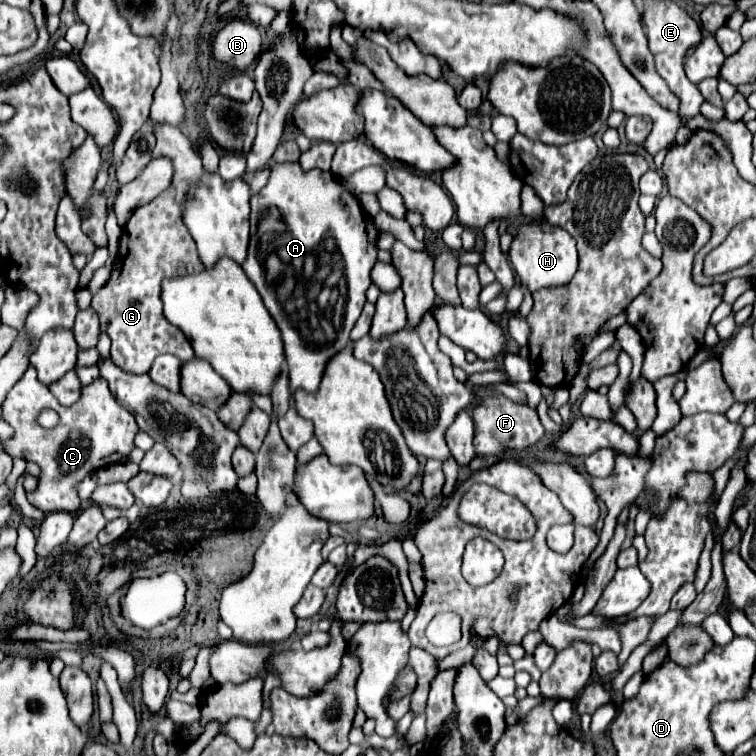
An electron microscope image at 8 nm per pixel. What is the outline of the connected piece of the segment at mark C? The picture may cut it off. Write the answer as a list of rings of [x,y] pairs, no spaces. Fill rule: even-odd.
[[[28,366],[20,382],[16,382],[16,386],[10,390],[6,402],[2,404],[2,416],[14,428],[14,438],[4,444],[4,450],[12,456],[32,460],[42,468],[38,488],[28,494],[28,500],[44,512],[76,512],[76,484],[90,472],[128,458],[128,454],[134,450],[134,438],[140,432],[132,414],[114,400],[104,378],[84,386],[80,400],[66,408],[42,382],[38,382],[34,366]],[[42,408],[54,408],[60,414],[60,424],[56,428],[44,430],[38,426],[36,416]]]

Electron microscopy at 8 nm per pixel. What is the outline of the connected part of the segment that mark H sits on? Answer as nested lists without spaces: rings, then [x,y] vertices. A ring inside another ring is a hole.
[[[544,220],[522,224],[510,248],[510,262],[520,278],[520,284],[524,284],[530,292],[536,292],[542,288],[564,286],[570,282],[570,278],[578,270],[576,240],[564,228],[550,226]]]

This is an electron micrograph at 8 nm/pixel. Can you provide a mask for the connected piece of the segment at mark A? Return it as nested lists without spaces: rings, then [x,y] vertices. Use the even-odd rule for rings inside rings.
[[[294,162],[294,164],[272,164],[272,174],[270,174],[270,180],[268,184],[256,194],[250,198],[250,206],[252,206],[252,214],[250,214],[250,248],[248,248],[248,258],[246,262],[242,264],[246,276],[254,282],[256,290],[260,292],[262,300],[264,300],[264,306],[268,308],[268,312],[272,314],[274,322],[278,324],[280,332],[282,332],[282,340],[284,340],[284,350],[286,350],[286,362],[288,362],[288,378],[290,378],[290,394],[294,394],[296,390],[304,390],[304,392],[316,392],[318,386],[320,386],[320,380],[322,380],[322,374],[326,370],[326,364],[328,360],[338,354],[350,340],[350,330],[354,328],[360,312],[362,312],[362,306],[366,302],[366,290],[368,286],[372,284],[370,280],[370,272],[372,272],[372,266],[376,264],[378,260],[378,228],[374,224],[374,218],[372,216],[366,216],[364,210],[360,208],[360,202],[356,196],[352,196],[348,190],[342,188],[342,184],[334,178],[332,172],[324,172],[324,170],[310,170],[310,172],[302,172],[300,164]],[[272,218],[276,218],[280,222],[278,224],[272,224]]]

